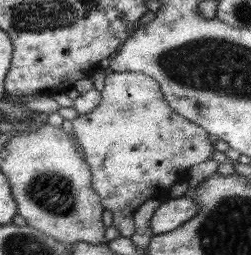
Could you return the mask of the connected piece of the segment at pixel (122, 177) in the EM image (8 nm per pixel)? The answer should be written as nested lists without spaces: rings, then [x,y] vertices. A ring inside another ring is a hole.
[[[112,72],[108,77],[105,77],[102,90],[99,93],[101,99],[98,106],[96,106],[94,110],[88,112],[88,114],[79,114],[70,121],[70,124],[72,125],[73,136],[81,148],[85,162],[90,166],[90,172],[92,174],[92,190],[96,192],[103,208],[110,210],[112,213],[111,224],[118,229],[119,236],[129,237],[133,232],[133,214],[136,212],[136,209],[145,201],[155,199],[158,190],[166,190],[166,188],[170,188],[175,182],[184,180],[188,168],[194,166],[194,164],[206,162],[215,149],[214,145],[208,140],[209,134],[206,131],[202,130],[197,124],[188,121],[188,119],[183,119],[179,114],[172,111],[168,106],[168,103],[164,100],[158,84],[156,84],[156,81],[149,76],[142,73]]]

